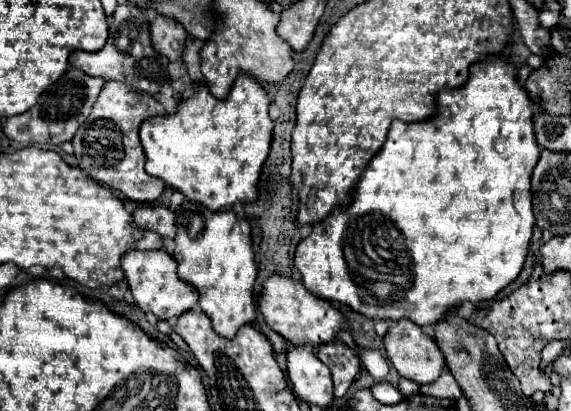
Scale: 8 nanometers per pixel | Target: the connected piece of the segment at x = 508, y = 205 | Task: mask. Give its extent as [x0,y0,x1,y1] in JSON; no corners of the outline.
[294,56,540,326]

